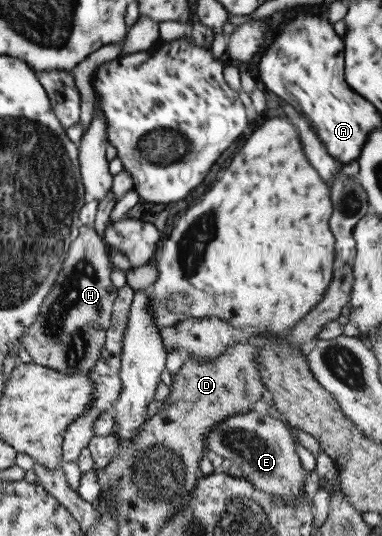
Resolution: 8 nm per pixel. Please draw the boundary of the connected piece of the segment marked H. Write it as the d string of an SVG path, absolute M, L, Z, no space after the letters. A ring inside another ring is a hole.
M80 225L62 268L44 296L34 322L20 336L20 346L40 366L73 375L88 372L98 360L117 288L110 283L109 249L94 227Z

